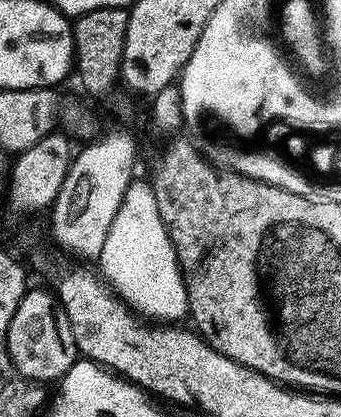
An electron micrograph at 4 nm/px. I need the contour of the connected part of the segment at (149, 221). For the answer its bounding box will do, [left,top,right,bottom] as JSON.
[96,182,187,322]

